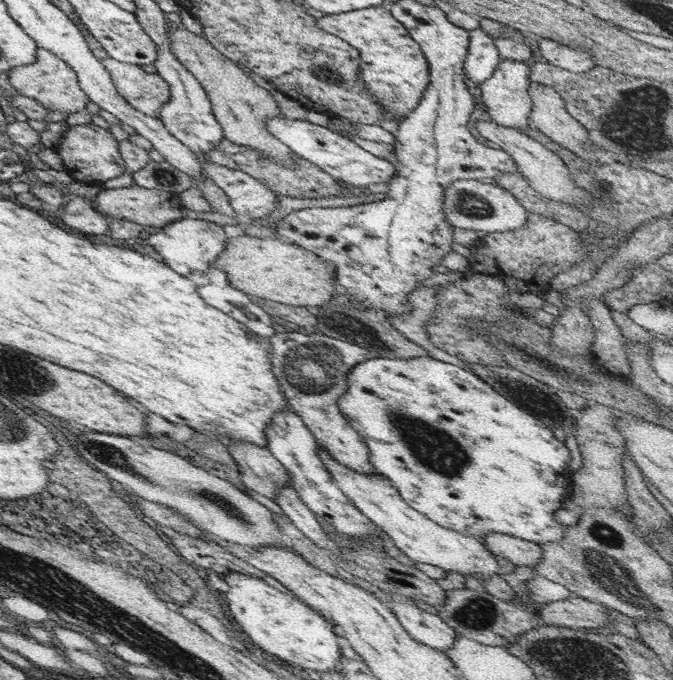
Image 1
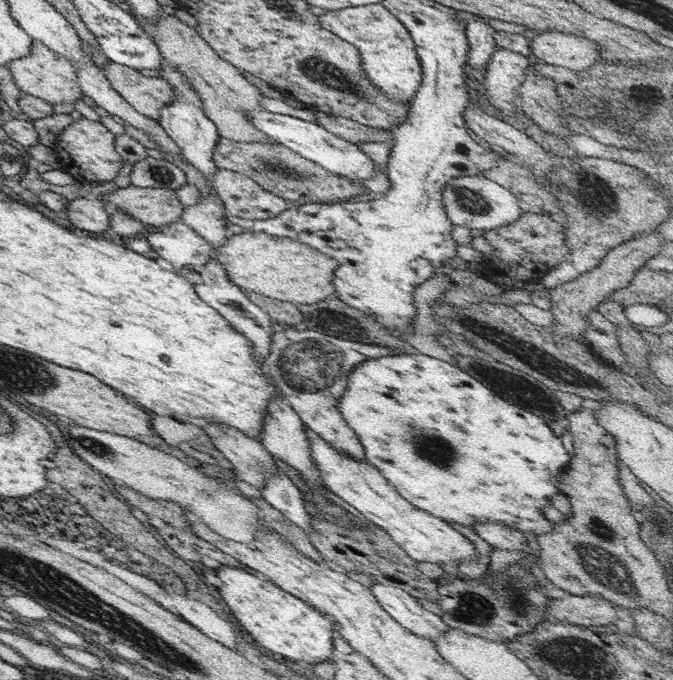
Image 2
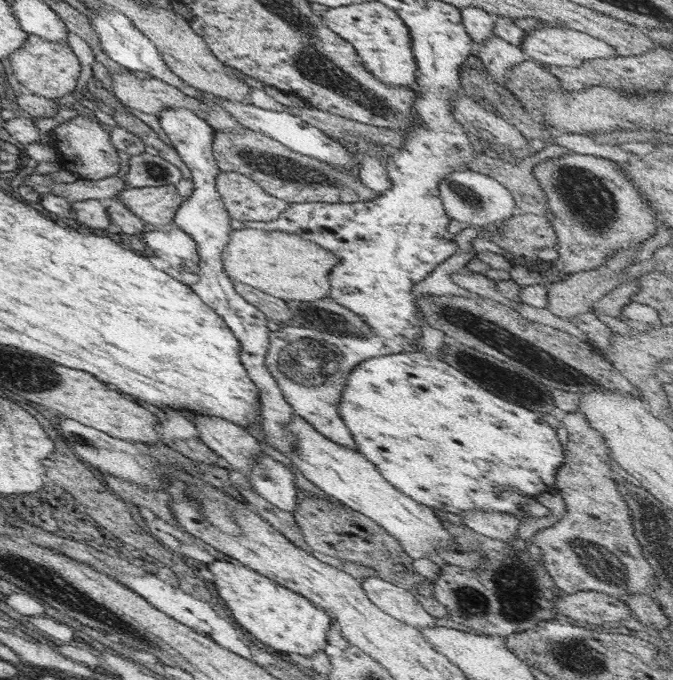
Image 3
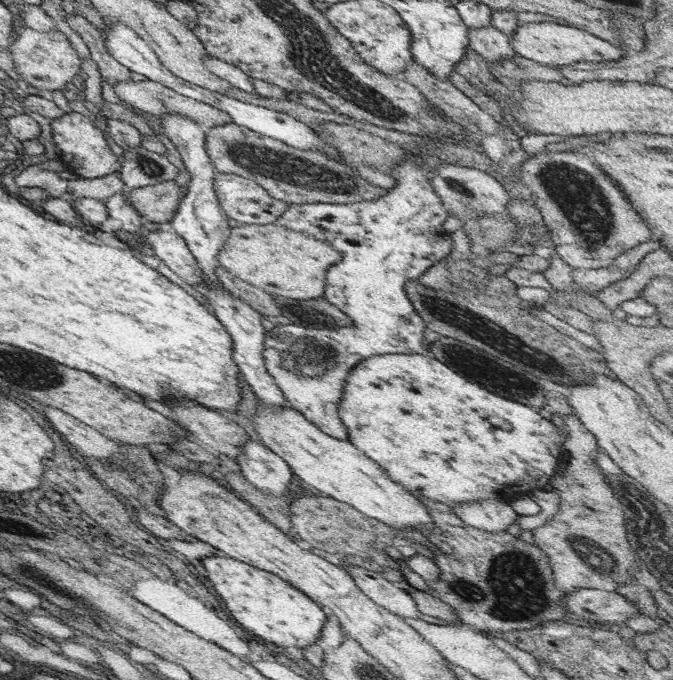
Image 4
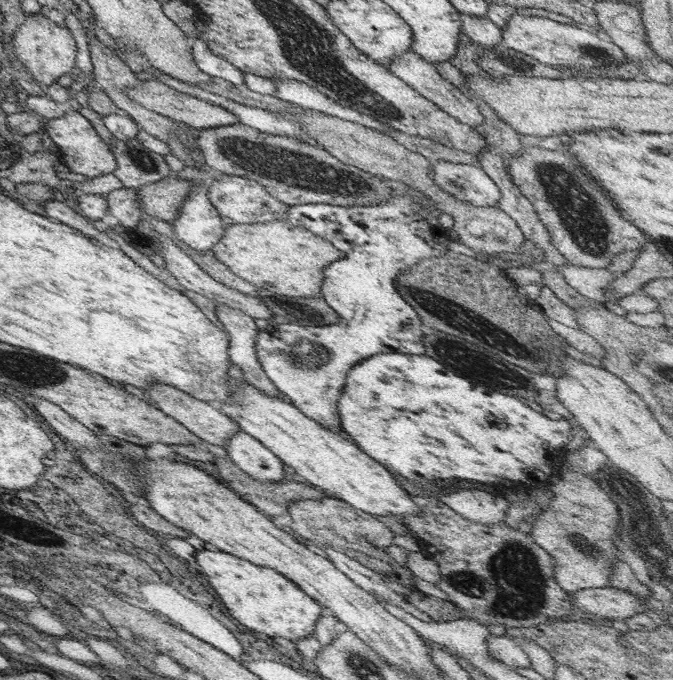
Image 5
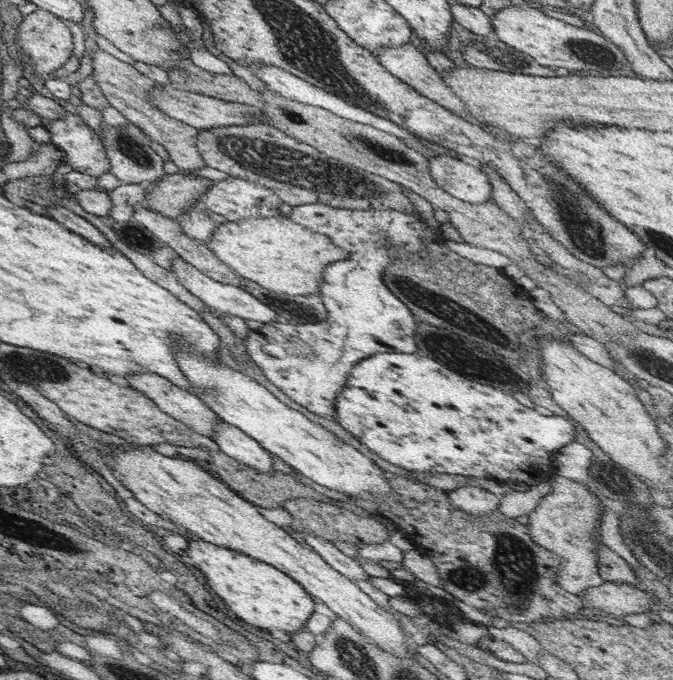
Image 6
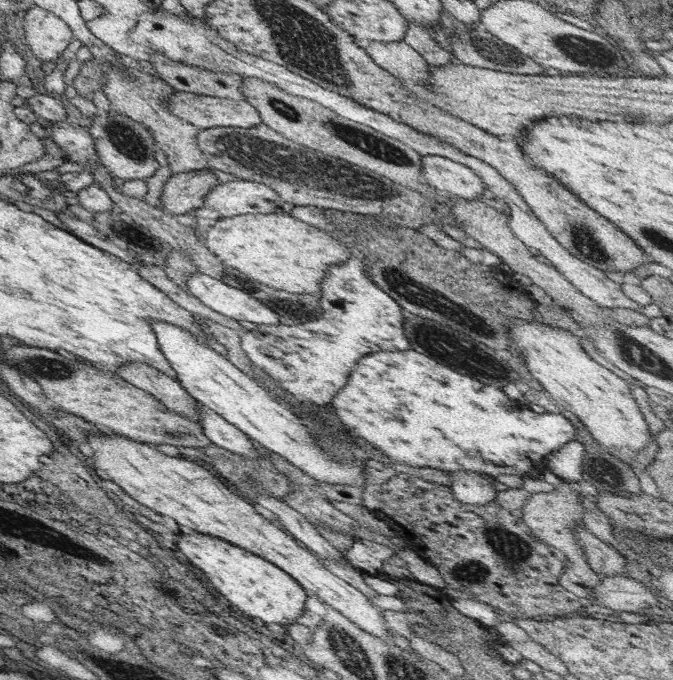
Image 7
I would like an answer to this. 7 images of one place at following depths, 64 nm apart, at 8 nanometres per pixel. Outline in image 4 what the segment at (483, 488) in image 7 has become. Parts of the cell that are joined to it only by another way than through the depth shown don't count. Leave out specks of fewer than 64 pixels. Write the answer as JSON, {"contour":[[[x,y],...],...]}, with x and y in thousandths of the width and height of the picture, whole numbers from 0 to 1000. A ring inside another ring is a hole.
{"contour":[[[713,735],[698,741],[684,738],[670,751],[692,771],[722,782],[765,781],[765,768],[771,760],[756,741],[734,735]]]}

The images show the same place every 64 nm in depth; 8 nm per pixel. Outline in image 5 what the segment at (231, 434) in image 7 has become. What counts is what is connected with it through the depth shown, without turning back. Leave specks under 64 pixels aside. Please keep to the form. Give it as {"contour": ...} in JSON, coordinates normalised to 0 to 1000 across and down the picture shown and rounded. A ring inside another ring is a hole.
{"contour":[[[363,634],[348,638],[333,659],[348,682],[377,706],[392,712],[422,706],[422,681],[416,674]]]}

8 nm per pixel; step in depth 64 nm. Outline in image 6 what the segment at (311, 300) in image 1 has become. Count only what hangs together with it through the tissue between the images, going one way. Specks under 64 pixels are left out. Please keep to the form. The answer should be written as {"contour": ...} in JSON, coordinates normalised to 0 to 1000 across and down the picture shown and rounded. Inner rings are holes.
{"contour":[[[425,316],[330,328],[318,338],[308,362],[348,401],[383,415],[380,421],[437,435],[474,432],[483,396],[517,376],[517,371],[499,362],[487,347],[443,329]]]}

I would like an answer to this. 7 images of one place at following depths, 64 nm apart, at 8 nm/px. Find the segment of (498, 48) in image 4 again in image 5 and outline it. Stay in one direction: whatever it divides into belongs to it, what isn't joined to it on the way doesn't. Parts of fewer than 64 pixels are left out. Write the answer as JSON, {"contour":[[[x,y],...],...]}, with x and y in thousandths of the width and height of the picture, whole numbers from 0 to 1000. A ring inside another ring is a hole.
{"contour":[[[684,18],[684,31],[686,31],[686,44],[698,59],[722,74],[737,74],[737,68],[747,65],[746,43],[737,38],[728,26],[704,26],[692,24]]]}

